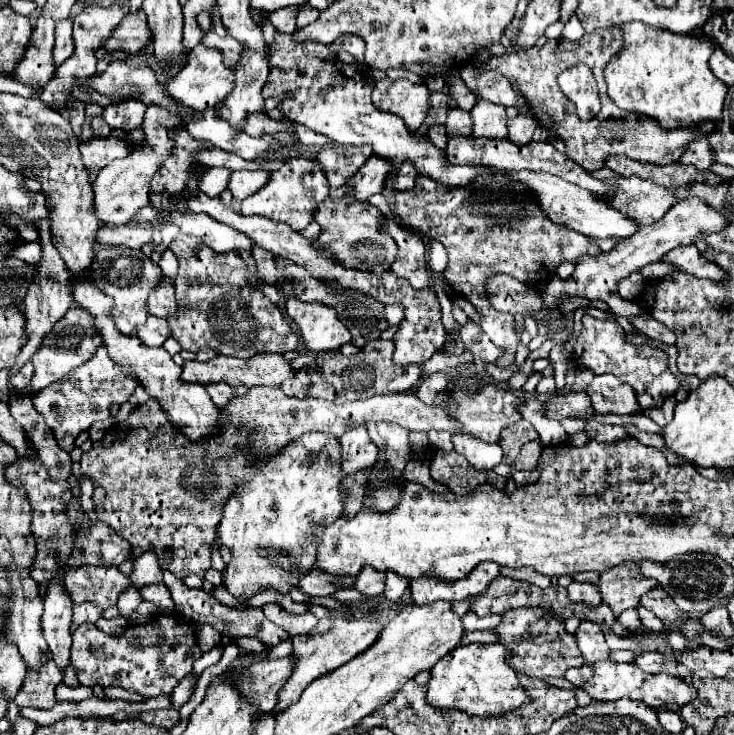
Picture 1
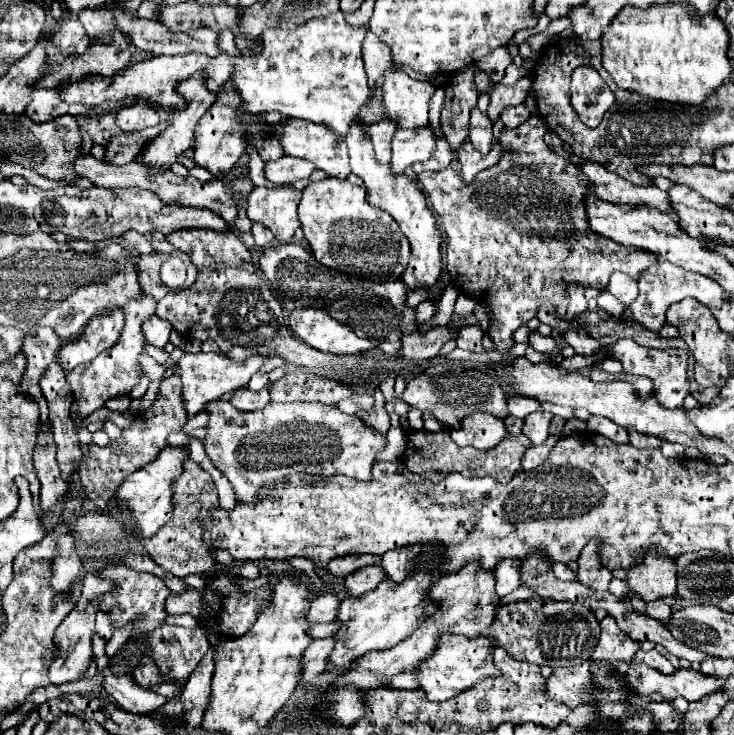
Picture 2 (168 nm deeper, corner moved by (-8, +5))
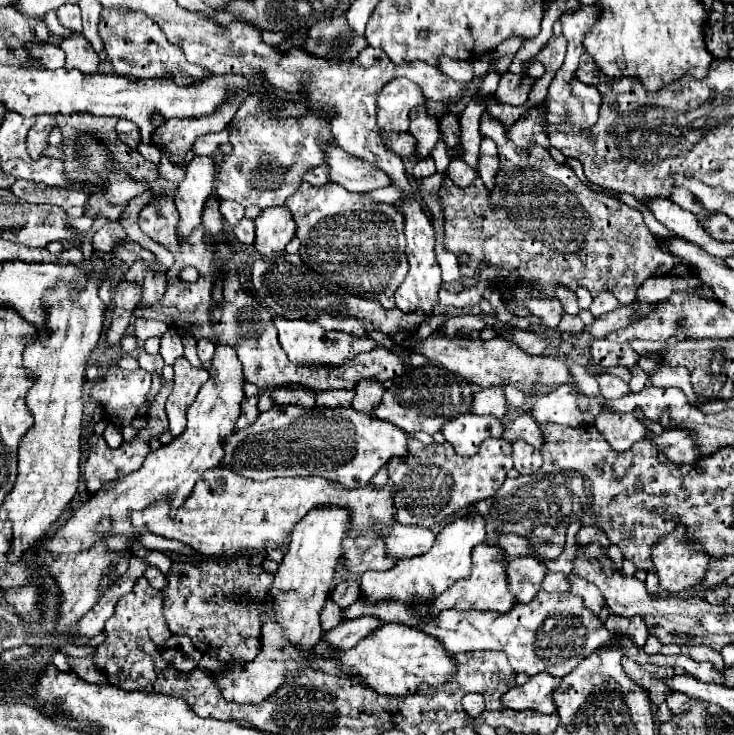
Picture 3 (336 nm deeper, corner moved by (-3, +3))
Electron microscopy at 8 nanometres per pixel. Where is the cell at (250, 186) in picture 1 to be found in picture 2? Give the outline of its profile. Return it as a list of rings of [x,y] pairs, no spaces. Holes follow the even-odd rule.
[[[283,156],[277,162],[267,162],[265,176],[271,182],[277,182],[277,184],[289,184],[289,182],[297,182],[297,180],[309,178],[315,170],[317,170],[317,166],[313,162],[291,158],[291,156]]]

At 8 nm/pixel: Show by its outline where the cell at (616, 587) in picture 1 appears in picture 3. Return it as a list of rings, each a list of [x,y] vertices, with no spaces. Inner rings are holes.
[[[682,528],[662,536],[652,548],[654,572],[660,578],[660,588],[666,594],[680,594],[680,598],[706,574],[708,560],[708,554],[688,546]]]

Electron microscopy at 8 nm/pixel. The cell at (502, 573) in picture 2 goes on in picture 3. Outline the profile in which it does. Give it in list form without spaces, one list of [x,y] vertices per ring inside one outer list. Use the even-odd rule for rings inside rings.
[[[522,556],[508,562],[508,588],[520,602],[530,602],[536,596],[544,576],[546,566],[538,558]]]

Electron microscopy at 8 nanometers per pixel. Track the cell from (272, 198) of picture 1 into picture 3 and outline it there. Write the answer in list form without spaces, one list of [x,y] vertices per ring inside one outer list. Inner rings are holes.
[[[286,206],[264,208],[254,220],[254,224],[256,224],[254,248],[262,256],[284,252],[286,244],[294,238],[296,232],[296,222],[292,218],[292,212]]]

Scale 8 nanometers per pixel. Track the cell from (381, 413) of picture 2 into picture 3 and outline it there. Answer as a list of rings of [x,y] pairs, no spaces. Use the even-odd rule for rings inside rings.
[[[364,380],[364,382],[360,382],[360,386],[356,386],[354,392],[356,392],[356,396],[352,400],[352,408],[374,416],[374,408],[382,400],[382,394],[386,392],[386,388],[376,380]]]

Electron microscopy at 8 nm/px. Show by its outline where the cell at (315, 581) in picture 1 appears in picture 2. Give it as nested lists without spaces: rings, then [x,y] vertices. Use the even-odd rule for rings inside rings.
[[[347,554],[343,558],[335,558],[329,562],[329,570],[333,574],[351,574],[357,568],[363,568],[367,564],[381,564],[379,556],[371,556],[371,554]]]

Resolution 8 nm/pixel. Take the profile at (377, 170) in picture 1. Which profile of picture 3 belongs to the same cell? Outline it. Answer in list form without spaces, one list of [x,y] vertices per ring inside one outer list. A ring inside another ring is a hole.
[[[416,108],[410,114],[410,134],[416,138],[416,150],[414,150],[414,158],[422,160],[428,158],[430,152],[434,150],[440,132],[438,132],[438,120],[432,118],[426,108]]]

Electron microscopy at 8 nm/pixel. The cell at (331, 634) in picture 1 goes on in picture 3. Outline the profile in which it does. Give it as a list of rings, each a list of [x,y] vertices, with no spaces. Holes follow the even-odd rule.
[[[480,516],[458,518],[456,522],[444,526],[438,532],[434,546],[426,554],[400,560],[396,566],[392,566],[390,570],[384,570],[384,572],[364,572],[362,582],[360,582],[362,596],[366,596],[374,602],[378,602],[386,596],[392,600],[406,602],[406,606],[420,608],[426,602],[430,602],[428,594],[442,594],[444,590],[454,586],[458,580],[468,578],[470,552],[476,544],[484,542],[484,536],[486,536],[486,530],[484,530],[484,520]]]

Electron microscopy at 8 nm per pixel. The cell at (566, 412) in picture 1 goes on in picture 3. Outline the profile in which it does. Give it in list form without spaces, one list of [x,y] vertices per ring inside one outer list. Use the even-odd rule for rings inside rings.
[[[488,388],[488,390],[476,392],[472,400],[472,412],[504,418],[504,414],[508,412],[504,392],[500,388]]]

